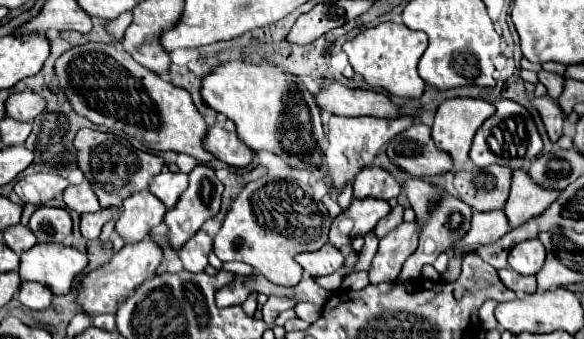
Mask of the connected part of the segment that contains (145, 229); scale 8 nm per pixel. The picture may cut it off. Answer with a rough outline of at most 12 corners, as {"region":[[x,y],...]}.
{"region":[[149,190],[123,202],[115,230],[139,242],[163,220],[167,208]]}

